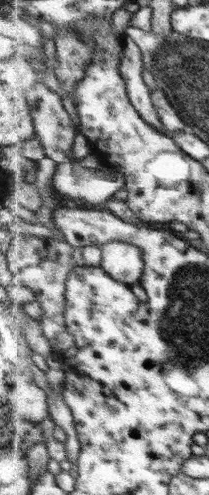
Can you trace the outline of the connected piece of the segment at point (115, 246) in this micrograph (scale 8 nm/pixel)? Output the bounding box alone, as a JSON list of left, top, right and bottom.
[101,240,144,284]

